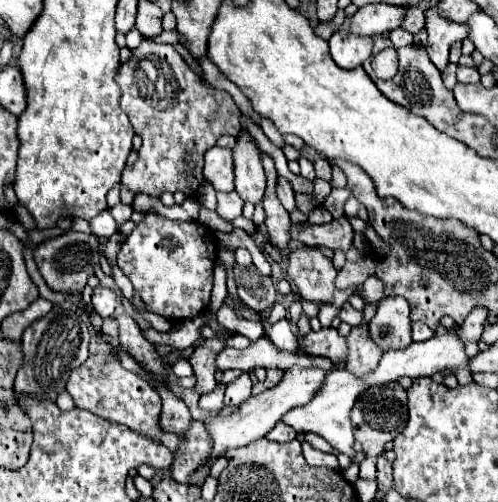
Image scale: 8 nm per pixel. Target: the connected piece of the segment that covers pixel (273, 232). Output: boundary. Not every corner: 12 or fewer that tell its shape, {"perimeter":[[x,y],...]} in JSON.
{"perimeter":[[268,154],[262,164],[268,176],[264,196],[270,242],[290,242],[290,218],[276,198],[276,168]]}

